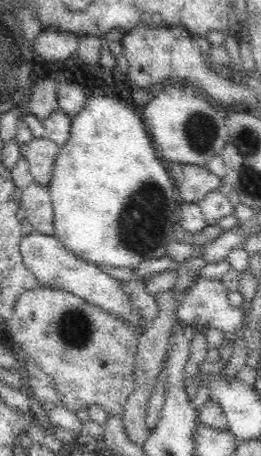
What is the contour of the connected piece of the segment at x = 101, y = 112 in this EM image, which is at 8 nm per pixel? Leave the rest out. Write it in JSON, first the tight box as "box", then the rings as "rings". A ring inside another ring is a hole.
{"box":[47,95,180,270],"rings":[[[98,95],[89,98],[86,107],[76,117],[72,117],[72,135],[70,135],[70,139],[68,139],[66,145],[60,149],[56,165],[53,169],[53,176],[47,186],[49,196],[51,197],[51,204],[53,205],[53,236],[57,237],[60,245],[68,253],[71,253],[80,261],[95,265],[98,268],[107,267],[107,269],[134,270],[138,269],[140,263],[144,263],[144,261],[156,261],[156,259],[162,259],[162,257],[167,256],[168,245],[174,241],[174,225],[176,225],[180,218],[178,213],[180,209],[178,192],[169,175],[168,166],[157,156],[150,136],[146,133],[142,119],[132,109],[128,109],[124,103],[120,103],[116,99],[110,99],[110,97],[98,97]]]}

